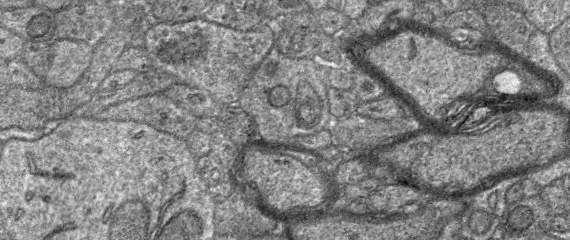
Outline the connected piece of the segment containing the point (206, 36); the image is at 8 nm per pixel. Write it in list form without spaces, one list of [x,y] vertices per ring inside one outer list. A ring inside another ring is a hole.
[[[200,17],[178,23],[153,22],[144,34],[144,47],[153,61],[153,69],[174,76],[177,83],[206,90],[216,101],[230,106],[238,103],[242,90],[278,37],[278,28],[267,20],[248,31],[240,31],[233,27],[209,22]]]

